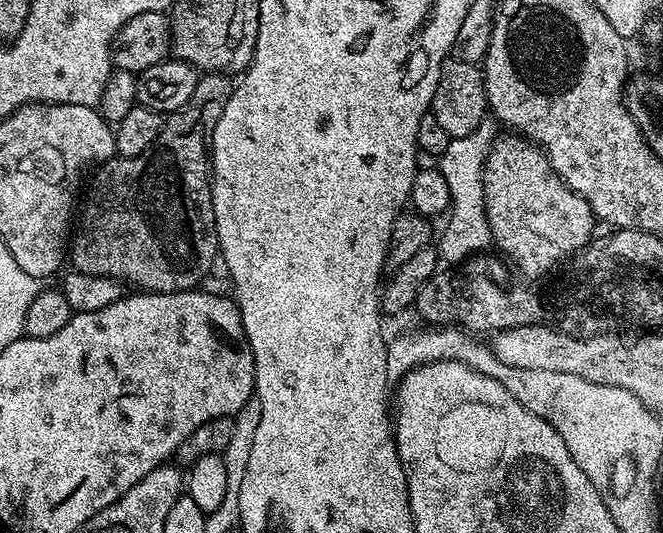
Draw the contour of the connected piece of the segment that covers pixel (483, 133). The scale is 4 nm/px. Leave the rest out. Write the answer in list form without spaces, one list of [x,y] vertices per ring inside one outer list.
[[[482,123],[470,134],[452,137],[450,146],[446,146],[438,158],[440,173],[442,178],[446,178],[446,186],[450,186],[452,199],[450,215],[443,221],[444,233],[441,236],[439,233],[438,236],[438,256],[441,261],[449,260],[452,266],[459,265],[473,254],[483,253],[490,244],[488,219],[484,209],[484,160],[494,143],[490,124]]]

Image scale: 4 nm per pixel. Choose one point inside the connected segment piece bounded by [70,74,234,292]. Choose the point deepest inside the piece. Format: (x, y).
(149, 219)

